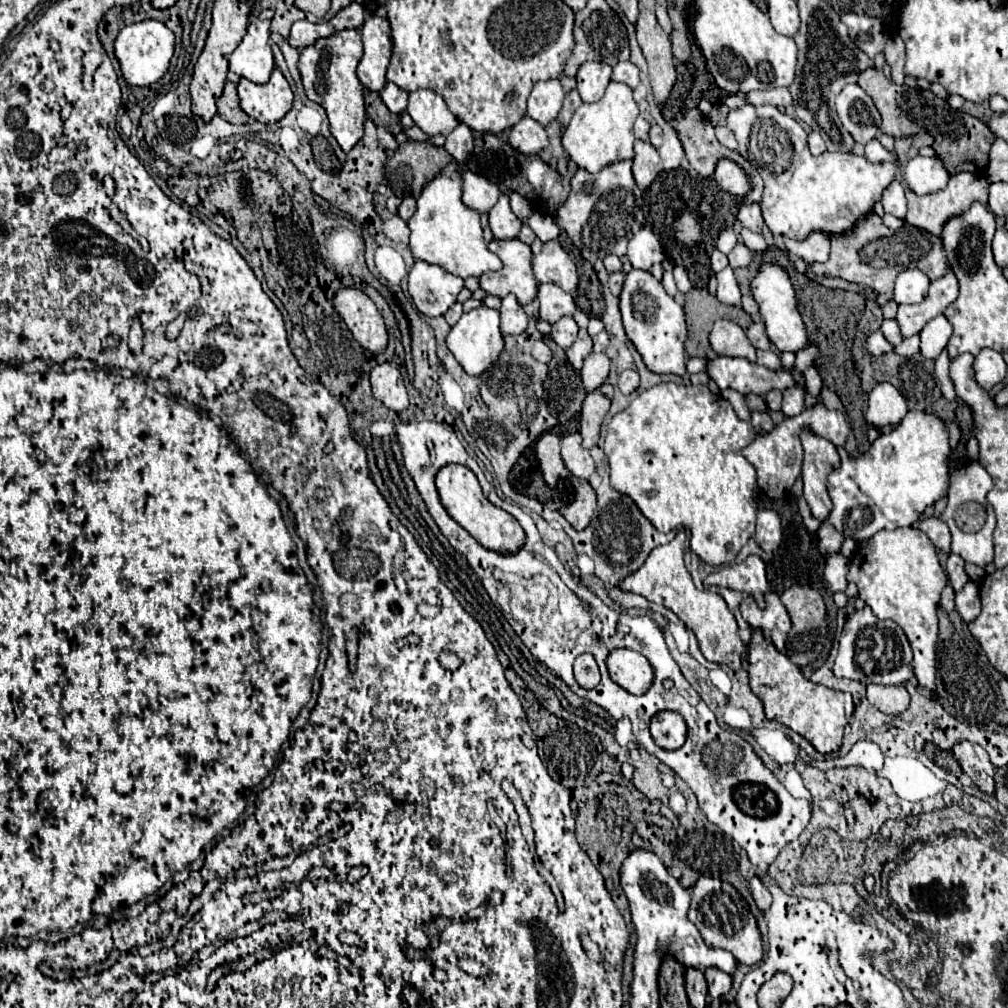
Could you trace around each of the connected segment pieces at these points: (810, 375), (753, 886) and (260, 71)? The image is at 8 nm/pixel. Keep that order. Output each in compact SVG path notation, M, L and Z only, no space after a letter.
M810 367L804 371L804 377L806 377L806 387L808 387L808 393L818 397L820 395L820 389L822 389L822 379L816 371L816 367Z
M752 877L752 879L750 879L750 891L752 891L752 897L754 897L758 909L766 911L766 909L770 907L770 903L772 903L772 895L770 895L770 891L764 887L764 883L760 881L760 877Z
M262 11L248 27L246 37L230 55L230 71L252 83L266 83L274 71L274 55L270 47L272 11Z

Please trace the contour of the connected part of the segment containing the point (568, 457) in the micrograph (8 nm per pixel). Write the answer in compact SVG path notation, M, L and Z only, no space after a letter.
M580 433L566 435L562 439L562 459L570 473L574 473L580 479L588 479L596 471L596 467L590 453L580 443L582 443Z

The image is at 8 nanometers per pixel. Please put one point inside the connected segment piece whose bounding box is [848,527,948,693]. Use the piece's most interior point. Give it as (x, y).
(898, 574)

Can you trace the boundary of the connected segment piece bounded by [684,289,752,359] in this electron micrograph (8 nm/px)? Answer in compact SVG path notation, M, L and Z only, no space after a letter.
M690 289L684 297L686 297L684 313L688 323L688 341L686 341L688 357L708 357L708 359L716 357L708 343L708 335L716 319L730 319L742 329L748 329L752 323L752 317L744 309L718 303L718 299L710 295L706 289Z

